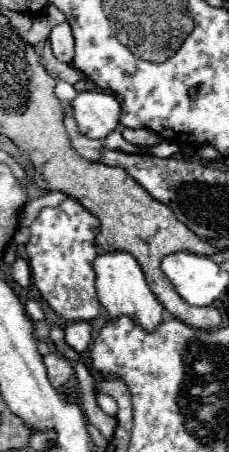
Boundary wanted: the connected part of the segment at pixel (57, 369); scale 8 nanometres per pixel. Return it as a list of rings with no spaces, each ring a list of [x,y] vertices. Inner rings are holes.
[[[58,352],[48,354],[44,358],[44,362],[46,362],[46,368],[48,368],[48,378],[50,378],[52,386],[62,390],[64,384],[74,376],[74,370],[72,370],[70,362],[62,354],[58,354]]]

